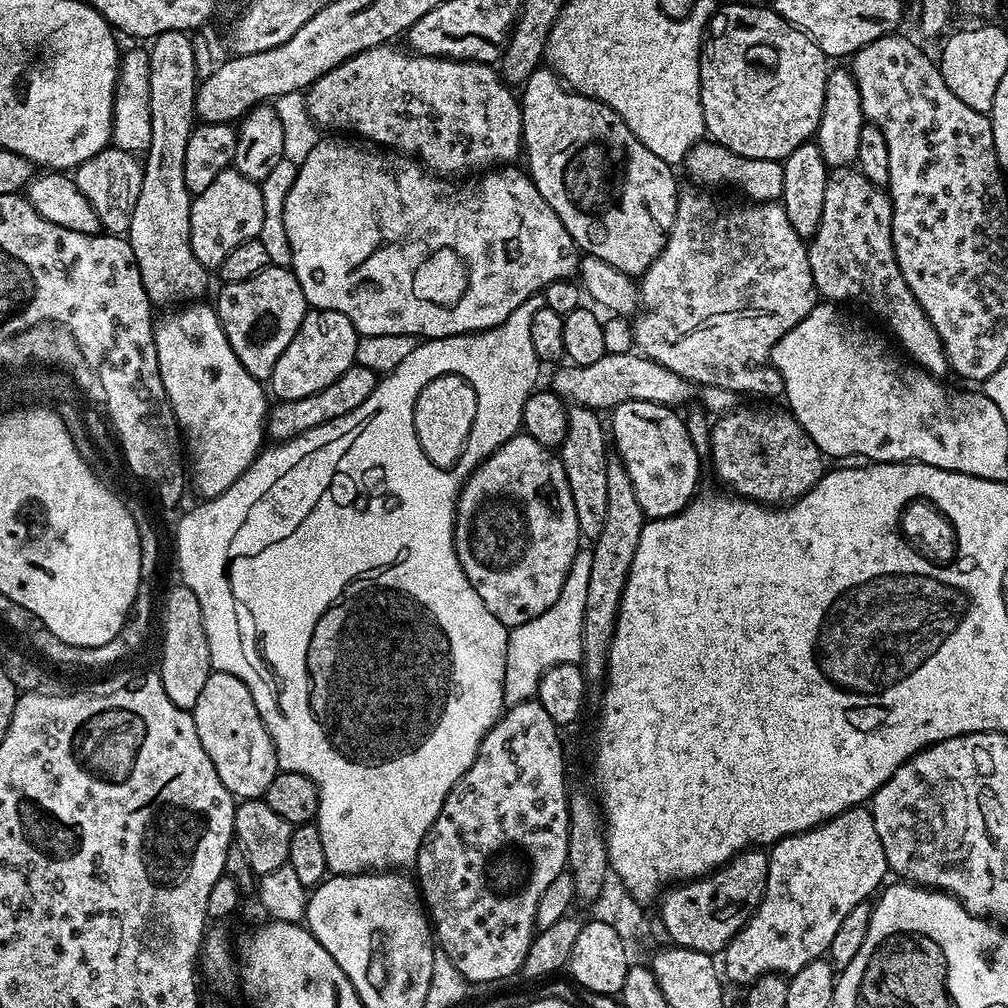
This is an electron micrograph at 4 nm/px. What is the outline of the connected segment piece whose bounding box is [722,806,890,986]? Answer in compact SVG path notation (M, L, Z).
M864 806L847 808L816 828L777 840L768 852L768 877L762 902L744 923L743 930L724 947L723 975L727 979L729 976L736 984L747 986L767 972L791 974L821 959L830 942L834 942L834 934L838 926L842 926L846 914L850 914L854 906L865 903L885 883L884 875L889 875L889 872L882 838L878 838L871 811Z

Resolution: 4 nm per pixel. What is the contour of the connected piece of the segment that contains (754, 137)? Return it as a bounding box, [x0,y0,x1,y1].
[700,4,830,160]

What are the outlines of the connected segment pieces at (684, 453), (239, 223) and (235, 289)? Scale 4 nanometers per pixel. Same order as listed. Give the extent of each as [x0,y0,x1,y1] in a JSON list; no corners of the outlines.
[[610,400,701,520],[190,166,264,269],[214,266,310,381]]

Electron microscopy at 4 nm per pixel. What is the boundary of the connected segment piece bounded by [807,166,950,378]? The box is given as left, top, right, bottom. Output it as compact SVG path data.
M855 167L835 169L828 178L822 218L807 245L810 274L816 283L817 293L825 301L835 302L840 306L847 305L847 300L852 304L861 304L870 315L877 316L892 331L891 339L899 345L903 355L913 364L919 364L937 378L949 375L950 369L942 338L938 338L938 330L934 330L930 318L926 318L926 310L918 306L918 298L910 294L910 286L906 286L906 278L902 278L902 270L898 266L892 241L892 197L881 185L870 182L870 178L863 176Z

